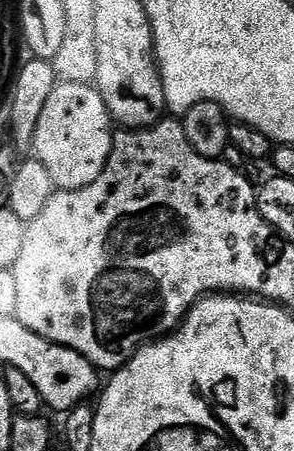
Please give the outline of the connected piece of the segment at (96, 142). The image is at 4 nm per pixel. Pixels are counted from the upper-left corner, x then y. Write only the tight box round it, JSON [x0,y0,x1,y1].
[32,83,115,190]

